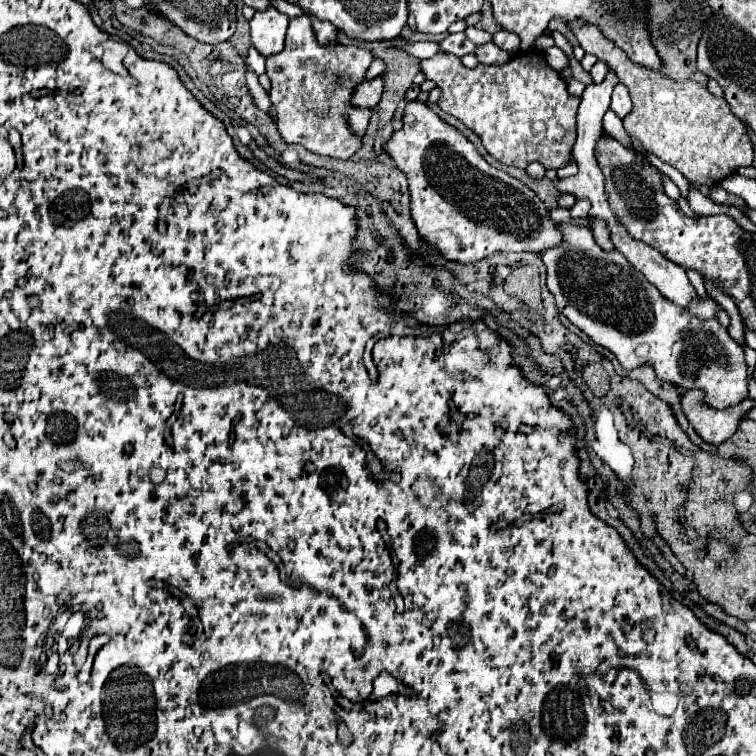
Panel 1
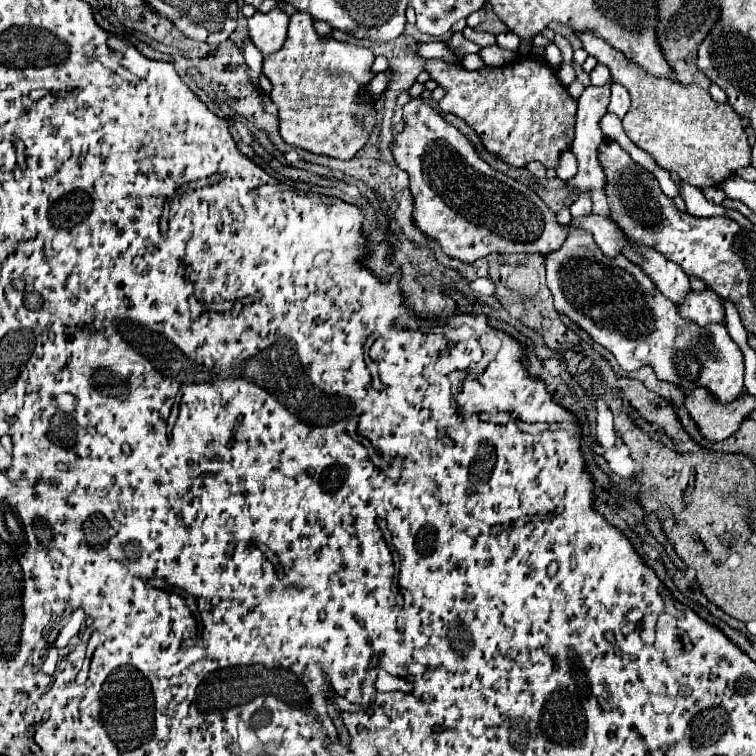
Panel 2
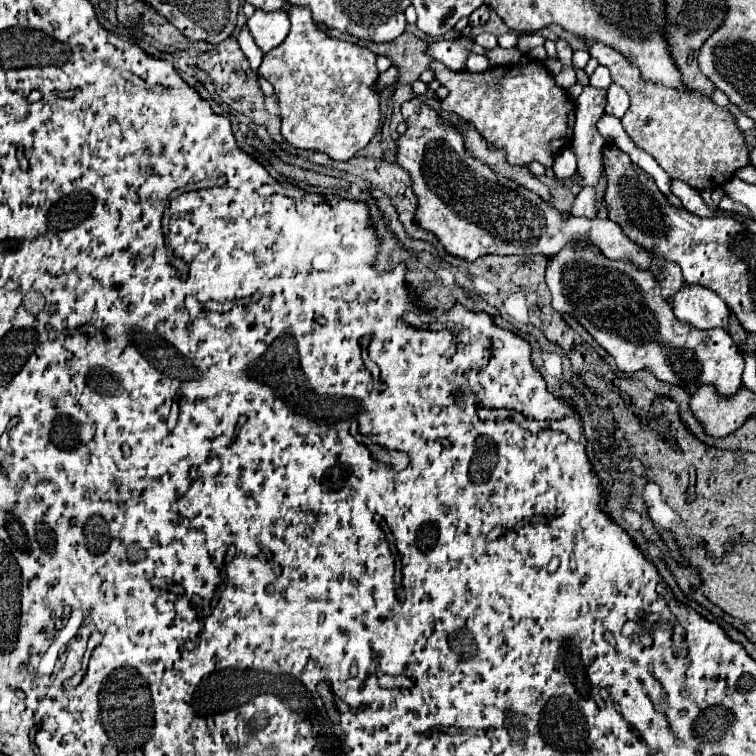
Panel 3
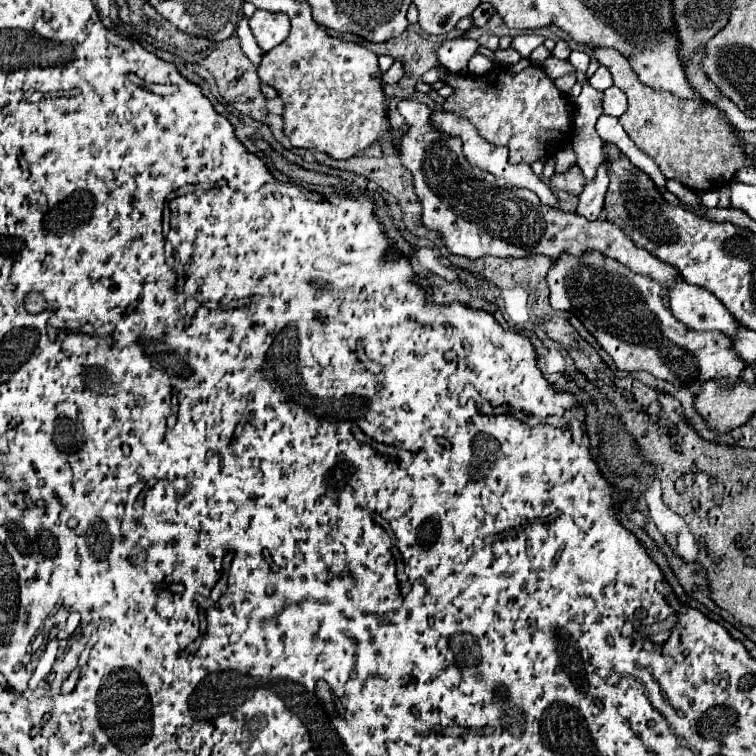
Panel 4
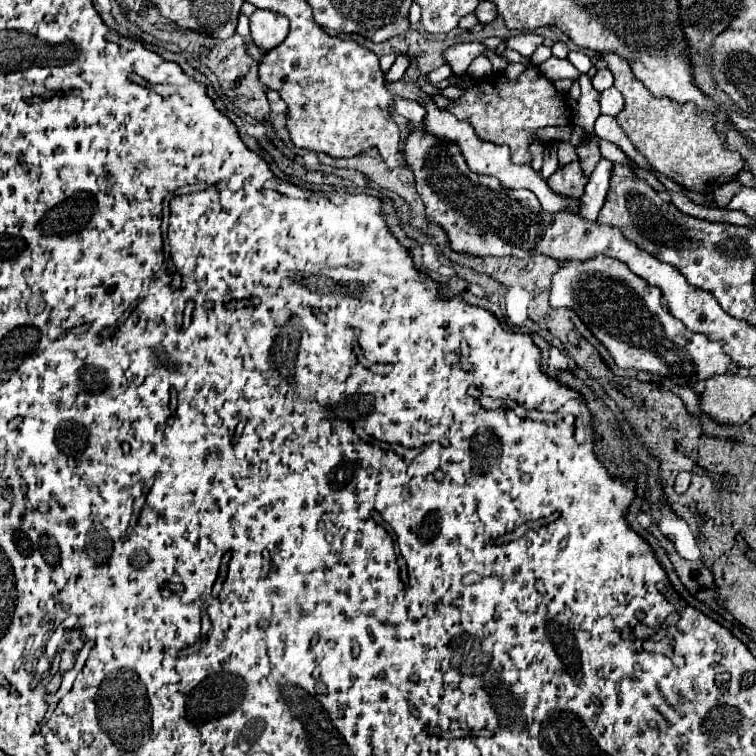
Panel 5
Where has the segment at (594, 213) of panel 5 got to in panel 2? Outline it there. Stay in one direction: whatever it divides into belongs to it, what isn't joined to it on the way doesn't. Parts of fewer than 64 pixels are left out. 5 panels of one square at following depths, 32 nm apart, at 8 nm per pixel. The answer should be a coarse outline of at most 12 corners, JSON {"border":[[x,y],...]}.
{"border":[[578,196],[570,206],[572,218],[588,216],[592,212],[592,200]]}

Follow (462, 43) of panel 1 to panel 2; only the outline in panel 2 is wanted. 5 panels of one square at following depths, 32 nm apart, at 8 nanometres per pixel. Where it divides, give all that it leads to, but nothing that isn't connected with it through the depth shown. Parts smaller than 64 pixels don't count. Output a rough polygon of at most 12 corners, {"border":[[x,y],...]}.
{"border":[[454,33],[446,43],[458,54],[478,53],[480,47]]}

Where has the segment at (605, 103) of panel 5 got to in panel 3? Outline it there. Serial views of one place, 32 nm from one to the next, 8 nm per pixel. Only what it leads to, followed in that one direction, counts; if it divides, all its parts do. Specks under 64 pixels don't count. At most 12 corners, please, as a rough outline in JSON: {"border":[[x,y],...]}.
{"border":[[622,86],[608,88],[606,112],[618,118],[630,106],[628,92]]}

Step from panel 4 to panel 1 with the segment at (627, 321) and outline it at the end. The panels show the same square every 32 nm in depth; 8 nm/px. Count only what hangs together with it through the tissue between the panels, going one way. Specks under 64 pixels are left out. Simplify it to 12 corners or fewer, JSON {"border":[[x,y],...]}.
{"border":[[590,228],[540,252],[558,310],[626,370],[748,398],[716,320],[664,300]]}

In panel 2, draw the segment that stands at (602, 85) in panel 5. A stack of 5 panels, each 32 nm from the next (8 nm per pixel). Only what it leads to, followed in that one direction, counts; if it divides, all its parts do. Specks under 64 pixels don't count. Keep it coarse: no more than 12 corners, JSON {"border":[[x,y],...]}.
{"border":[[596,64],[590,72],[594,86],[610,80],[610,70],[604,64]]}

